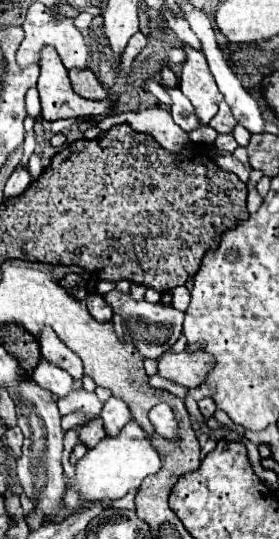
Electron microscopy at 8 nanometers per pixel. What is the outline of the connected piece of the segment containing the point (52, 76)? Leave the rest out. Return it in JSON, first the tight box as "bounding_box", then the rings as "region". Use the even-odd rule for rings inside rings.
{"bounding_box":[37,46,117,122],"region":[[[45,46],[45,50],[41,50],[39,66],[41,66],[41,76],[37,82],[37,90],[41,96],[41,114],[45,120],[53,122],[59,118],[73,118],[73,116],[101,116],[117,106],[117,96],[113,94],[109,94],[105,100],[85,100],[79,94],[75,94],[67,76],[67,68],[63,66],[59,54],[51,46]]]}

